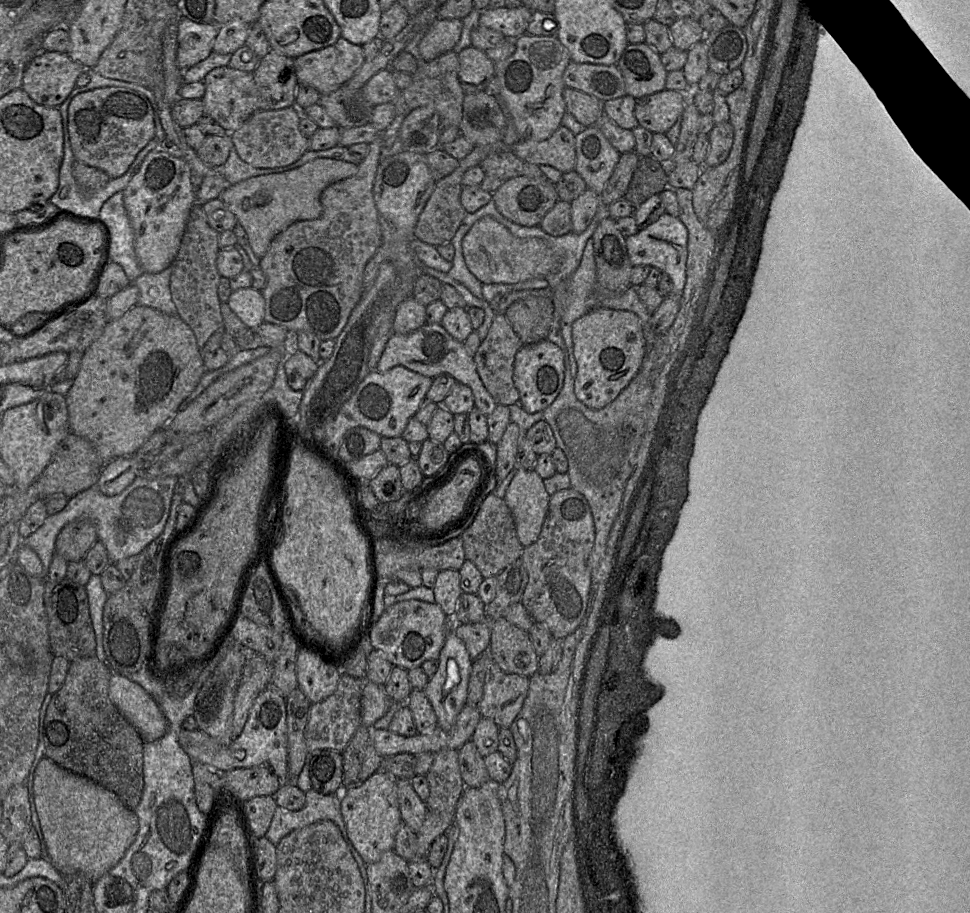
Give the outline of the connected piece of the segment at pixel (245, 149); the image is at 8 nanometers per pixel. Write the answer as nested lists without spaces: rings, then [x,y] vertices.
[[[296,107],[257,110],[230,134],[233,147],[244,162],[255,168],[278,168],[296,162],[307,150],[309,140],[299,129],[302,112]]]

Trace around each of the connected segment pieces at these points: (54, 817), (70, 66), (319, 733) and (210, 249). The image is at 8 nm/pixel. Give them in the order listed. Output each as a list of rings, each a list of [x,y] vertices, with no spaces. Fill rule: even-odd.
[[[47,757],[39,762],[35,772],[34,797],[50,862],[63,876],[82,874],[92,882],[97,881],[122,859],[136,838],[138,818],[114,792],[63,769]]]
[[[41,51],[27,66],[22,79],[21,88],[37,104],[45,107],[58,108],[76,87],[76,80],[84,70],[86,70],[85,67],[73,61],[67,53]]]
[[[342,673],[337,688],[332,695],[321,702],[311,704],[304,738],[308,753],[315,750],[330,749],[343,752],[361,722],[361,697],[364,681]]]
[[[195,203],[190,211],[180,247],[171,264],[170,292],[177,313],[192,329],[201,349],[209,337],[223,328],[221,301],[218,297],[220,274],[216,267],[219,234],[209,224],[201,204]]]

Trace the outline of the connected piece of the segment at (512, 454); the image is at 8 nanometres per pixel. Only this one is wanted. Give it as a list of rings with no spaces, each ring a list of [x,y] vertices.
[[[511,421],[501,440],[496,444],[496,485],[499,485],[511,470],[515,468],[519,440],[524,433],[515,422]]]

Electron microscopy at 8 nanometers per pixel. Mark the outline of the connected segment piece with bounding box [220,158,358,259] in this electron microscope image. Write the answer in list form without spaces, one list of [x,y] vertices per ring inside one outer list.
[[[317,158],[296,169],[277,174],[255,176],[228,185],[220,199],[243,226],[249,243],[258,258],[262,258],[271,241],[280,232],[298,221],[314,220],[322,215],[321,194],[329,185],[350,178],[358,165],[331,158]]]

